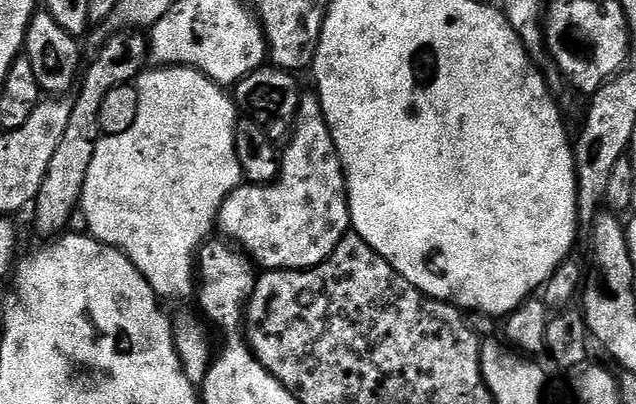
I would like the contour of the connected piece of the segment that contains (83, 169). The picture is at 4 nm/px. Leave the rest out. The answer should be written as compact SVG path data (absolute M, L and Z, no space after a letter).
M126 29L110 36L101 52L90 63L88 60L75 93L77 99L72 100L73 108L71 117L67 120L67 129L55 148L51 165L47 165L47 177L43 177L43 185L35 200L37 212L33 215L33 223L39 234L49 235L45 237L60 236L68 228L65 226L72 221L73 215L75 219L83 193L83 181L87 181L87 169L91 165L91 157L95 157L95 145L102 136L99 108L103 106L107 93L111 93L111 89L132 84L150 62L149 40L140 30Z

